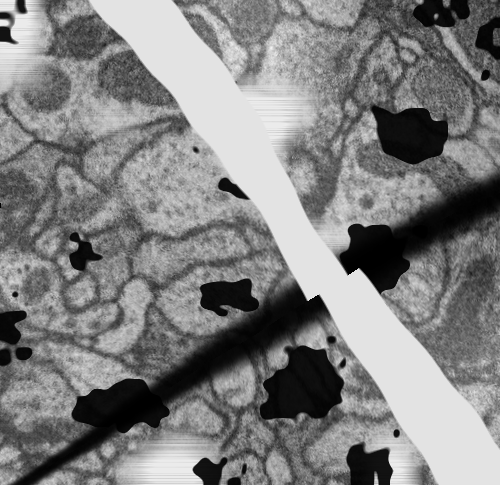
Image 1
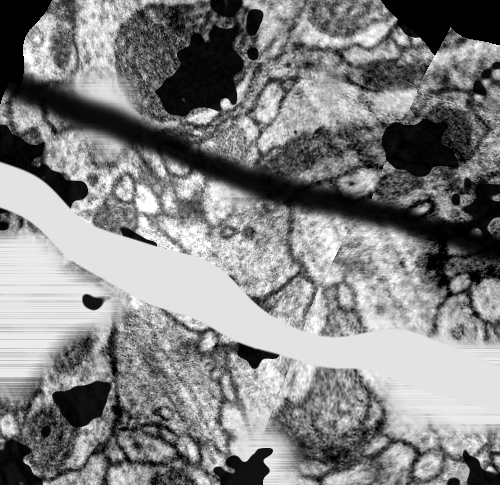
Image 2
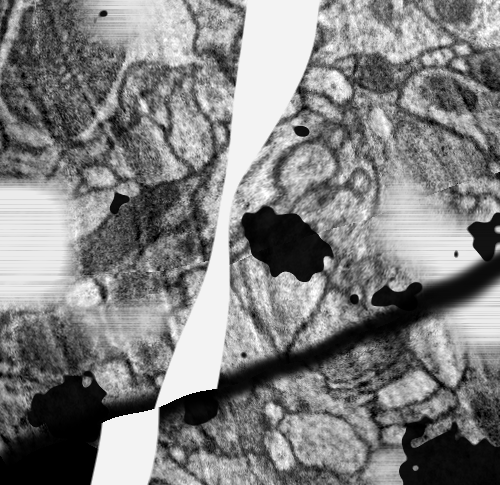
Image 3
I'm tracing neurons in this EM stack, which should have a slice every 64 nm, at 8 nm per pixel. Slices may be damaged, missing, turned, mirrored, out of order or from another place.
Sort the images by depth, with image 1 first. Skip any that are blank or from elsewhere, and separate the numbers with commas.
1, 2, 3

